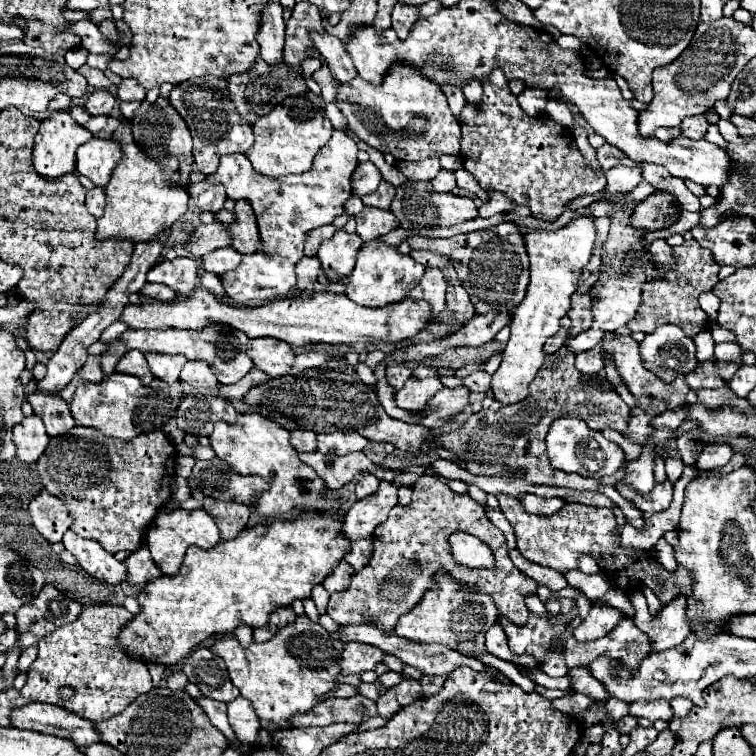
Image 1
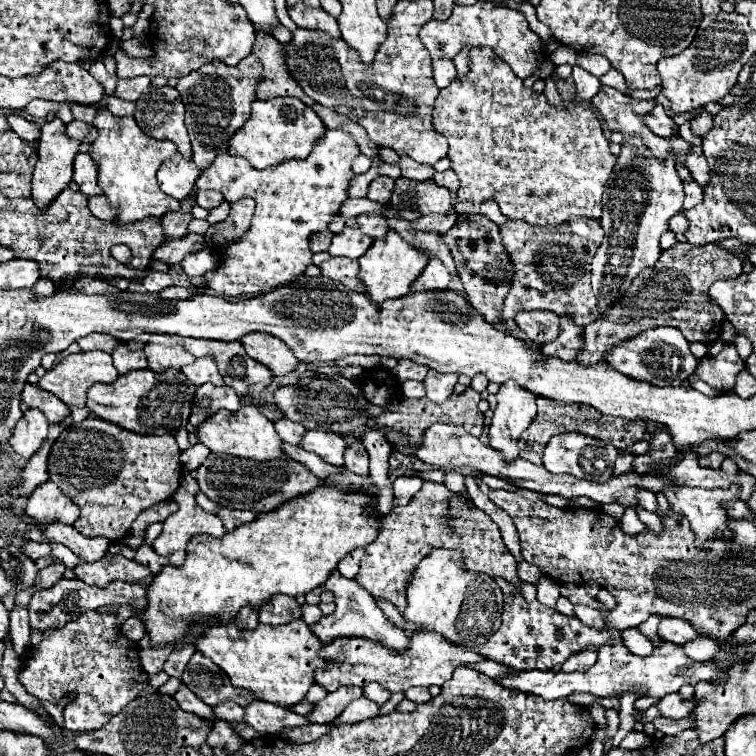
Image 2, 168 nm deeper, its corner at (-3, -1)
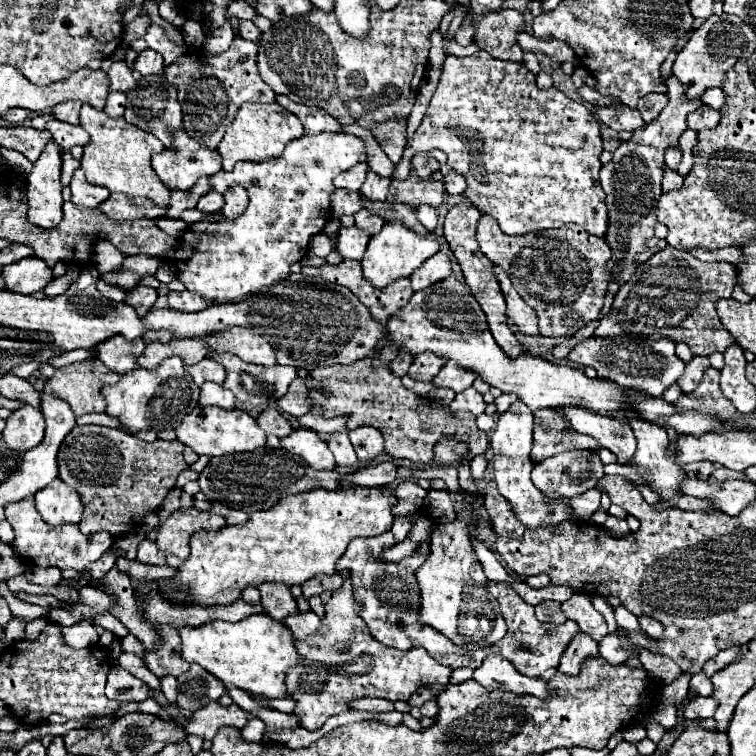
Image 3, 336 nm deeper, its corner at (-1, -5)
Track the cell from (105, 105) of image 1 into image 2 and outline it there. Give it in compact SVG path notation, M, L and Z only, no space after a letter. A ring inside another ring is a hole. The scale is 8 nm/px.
M72 104L72 106L70 106L70 110L72 110L72 114L74 114L74 118L76 118L76 120L82 120L82 122L86 122L86 124L92 124L92 120L94 120L94 116L96 116L98 106Z

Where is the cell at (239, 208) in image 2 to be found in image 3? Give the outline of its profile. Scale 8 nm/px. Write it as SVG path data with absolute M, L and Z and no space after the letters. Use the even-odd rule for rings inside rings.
M234 186L228 192L224 192L224 200L226 204L222 208L222 214L226 220L236 220L246 210L248 204L248 196L242 186Z

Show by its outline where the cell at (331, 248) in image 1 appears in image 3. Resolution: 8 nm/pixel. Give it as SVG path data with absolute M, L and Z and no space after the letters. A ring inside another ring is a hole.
M356 226L340 228L336 238L336 250L344 260L362 260L370 236Z

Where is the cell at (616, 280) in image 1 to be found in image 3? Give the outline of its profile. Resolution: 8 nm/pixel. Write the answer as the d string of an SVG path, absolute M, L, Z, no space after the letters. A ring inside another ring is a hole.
M674 76L668 78L668 104L660 112L658 118L654 118L646 128L638 128L632 132L632 138L626 142L620 142L618 150L614 152L612 162L602 166L600 170L600 184L606 192L606 208L608 208L608 230L606 230L606 242L612 248L612 260L606 262L606 272L610 274L608 284L626 284L630 276L636 272L636 256L646 252L648 238L654 236L654 226L658 224L656 218L656 204L660 200L662 192L662 176L664 176L664 154L670 146L676 146L682 132L688 128L686 118L690 112L702 106L702 100L694 100L694 104L686 104L682 100L682 84L674 80Z

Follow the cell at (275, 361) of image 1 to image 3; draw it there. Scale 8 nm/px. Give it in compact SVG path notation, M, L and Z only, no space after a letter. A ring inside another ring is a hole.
M228 328L218 336L210 336L208 348L212 350L226 350L236 354L240 360L258 364L258 366L276 366L274 348L256 332L248 328Z

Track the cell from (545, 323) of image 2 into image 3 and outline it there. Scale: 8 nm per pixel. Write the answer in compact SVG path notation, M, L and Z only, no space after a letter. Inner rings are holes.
M496 266L496 276L498 276L500 288L504 292L506 306L508 306L506 314L512 320L512 324L526 336L540 336L536 312L518 296L518 292L514 290L514 286L512 286L510 278L506 276L506 272L502 272L502 268L498 268L498 266Z

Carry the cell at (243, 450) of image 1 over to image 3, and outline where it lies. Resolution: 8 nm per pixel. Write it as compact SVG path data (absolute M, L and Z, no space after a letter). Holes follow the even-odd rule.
M196 408L182 424L176 428L176 436L180 442L190 446L196 454L204 456L224 456L238 452L252 452L256 448L266 448L266 434L256 424L256 420L244 410L222 410L222 408Z

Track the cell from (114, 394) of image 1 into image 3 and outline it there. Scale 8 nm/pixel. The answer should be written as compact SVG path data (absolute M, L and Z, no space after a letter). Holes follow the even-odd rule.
M168 358L156 370L136 368L134 372L124 374L118 384L104 386L102 396L106 400L106 414L120 420L124 428L130 432L140 430L176 430L182 424L184 416L188 416L198 404L200 388L194 386L194 380L186 376L182 368L182 360Z

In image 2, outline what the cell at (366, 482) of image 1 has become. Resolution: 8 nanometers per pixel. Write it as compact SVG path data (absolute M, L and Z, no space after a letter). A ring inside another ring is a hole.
M360 442L348 444L348 452L344 452L344 468L368 478L368 454Z

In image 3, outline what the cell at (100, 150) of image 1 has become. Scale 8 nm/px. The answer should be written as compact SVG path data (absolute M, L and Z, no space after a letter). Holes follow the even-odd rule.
M76 168L72 182L70 182L70 190L72 190L72 202L78 206L86 206L86 208L96 208L110 196L110 192L106 188L88 184L82 168Z

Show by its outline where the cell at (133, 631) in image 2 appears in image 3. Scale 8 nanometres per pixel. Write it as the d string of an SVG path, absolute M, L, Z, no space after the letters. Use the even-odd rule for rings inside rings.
M128 634L128 636L124 636L122 640L120 640L120 646L122 646L122 650L124 652L132 652L132 654L136 654L136 656L142 656L142 644L140 644L140 640L134 636L134 634Z

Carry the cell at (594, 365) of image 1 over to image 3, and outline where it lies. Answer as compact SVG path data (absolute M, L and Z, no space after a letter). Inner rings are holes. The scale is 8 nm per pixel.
M666 246L638 266L638 272L634 272L630 284L622 284L614 296L610 312L598 322L594 336L634 336L652 340L672 336L674 342L686 342L694 356L708 356L714 350L724 352L726 344L734 342L734 338L722 326L714 300L730 298L736 280L738 272L734 264L706 264L688 252L678 252L676 248Z

